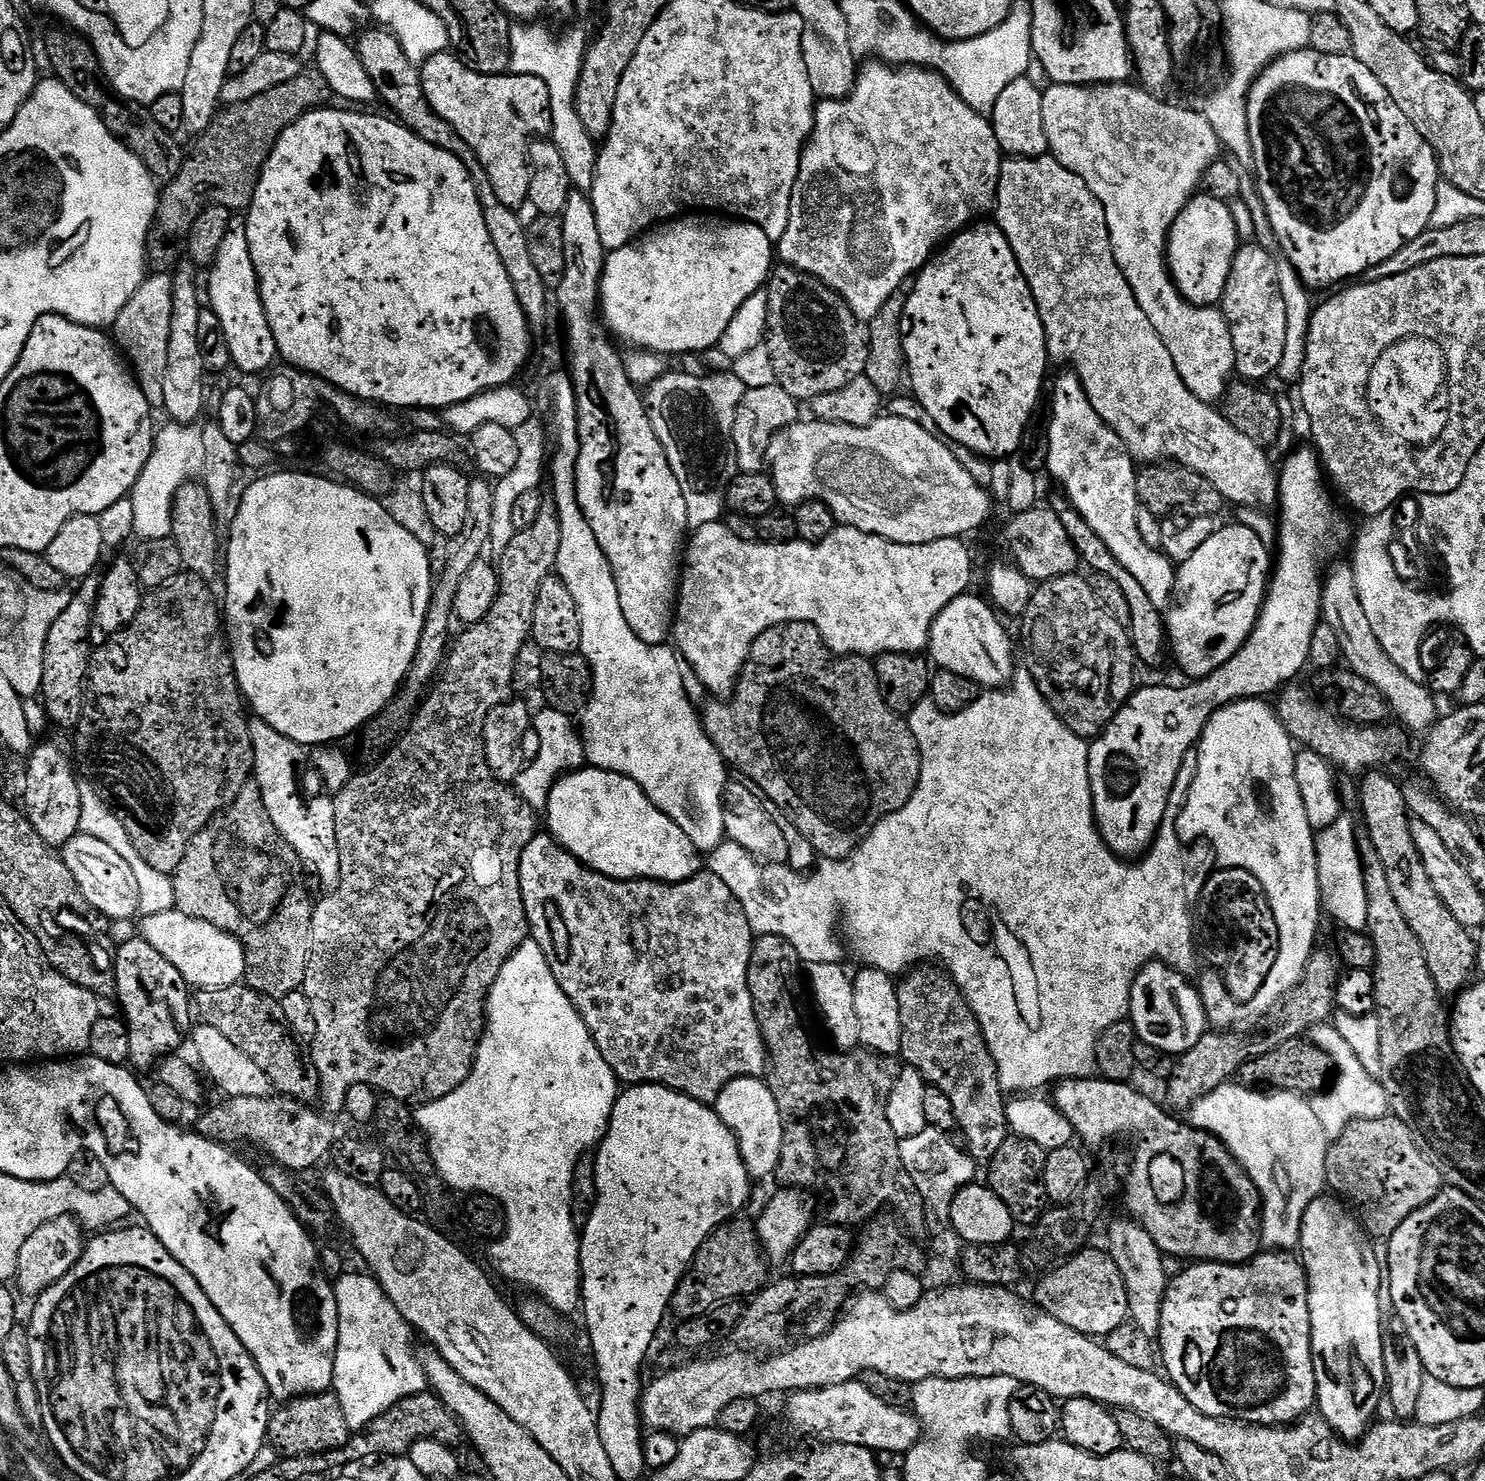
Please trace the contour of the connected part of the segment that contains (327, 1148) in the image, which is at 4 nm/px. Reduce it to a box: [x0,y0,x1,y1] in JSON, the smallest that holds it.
[195,1094,338,1174]

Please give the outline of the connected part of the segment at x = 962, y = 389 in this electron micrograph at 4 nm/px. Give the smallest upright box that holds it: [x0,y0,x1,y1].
[902,222,1050,458]

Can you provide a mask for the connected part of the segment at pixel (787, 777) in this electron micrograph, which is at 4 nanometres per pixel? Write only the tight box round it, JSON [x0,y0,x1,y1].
[702,622,920,860]

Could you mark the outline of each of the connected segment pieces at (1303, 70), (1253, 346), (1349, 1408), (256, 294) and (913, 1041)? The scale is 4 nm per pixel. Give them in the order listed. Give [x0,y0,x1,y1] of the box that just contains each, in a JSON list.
[[1248,46,1442,290],[1222,242,1286,382],[1299,1194,1386,1442],[206,218,278,376],[896,967,1010,1165]]

